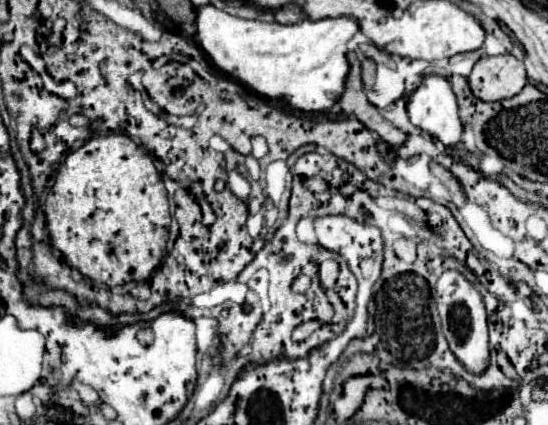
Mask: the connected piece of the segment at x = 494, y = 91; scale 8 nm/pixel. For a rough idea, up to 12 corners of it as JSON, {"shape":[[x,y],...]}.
{"shape":[[481,57],[467,81],[475,97],[501,101],[525,87],[523,61]]}

